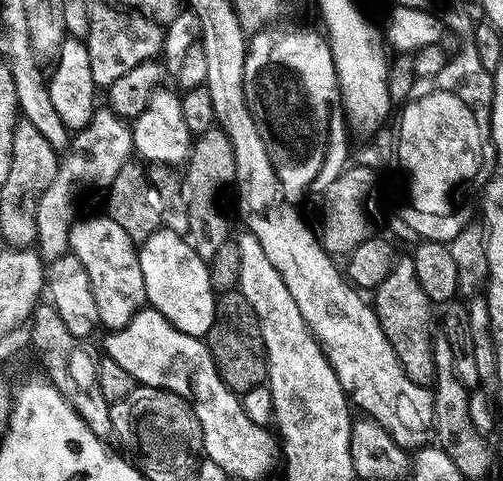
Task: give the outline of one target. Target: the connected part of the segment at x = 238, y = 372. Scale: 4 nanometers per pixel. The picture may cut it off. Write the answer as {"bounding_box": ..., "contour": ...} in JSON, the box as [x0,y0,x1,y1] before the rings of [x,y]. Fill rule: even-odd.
{"bounding_box":[207,289,268,395],"contour":[[[239,289],[224,291],[216,299],[214,323],[207,335],[207,345],[217,365],[222,380],[237,395],[243,395],[251,388],[266,385],[268,356],[264,348],[263,334],[259,320]]]}

